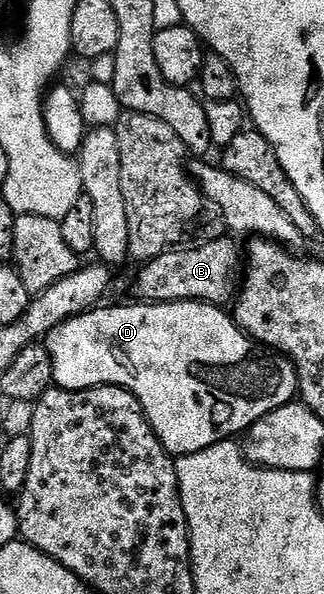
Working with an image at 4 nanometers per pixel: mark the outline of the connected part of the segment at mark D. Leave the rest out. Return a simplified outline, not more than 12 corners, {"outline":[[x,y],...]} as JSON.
{"outline":[[209,302],[50,330],[61,390],[120,386],[172,456],[296,397],[289,359]]}

